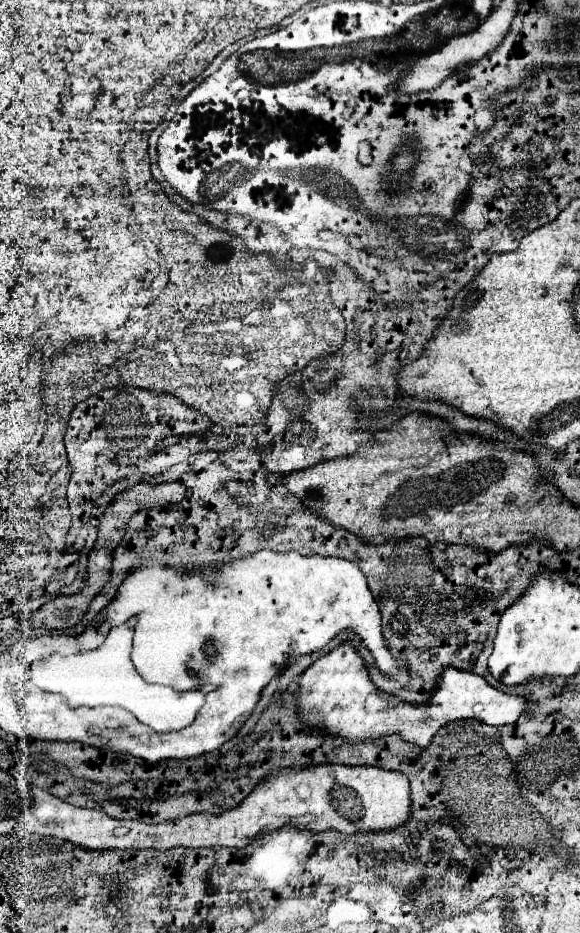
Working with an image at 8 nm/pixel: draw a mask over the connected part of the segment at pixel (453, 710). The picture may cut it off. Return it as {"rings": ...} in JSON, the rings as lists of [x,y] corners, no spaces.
{"rings":[[[350,642],[340,644],[330,654],[316,660],[300,676],[296,704],[300,710],[300,722],[306,728],[316,728],[328,736],[340,736],[346,742],[356,744],[398,734],[404,742],[416,744],[420,748],[428,748],[436,732],[448,722],[472,718],[490,726],[506,726],[514,724],[526,706],[522,696],[494,690],[482,676],[454,668],[442,672],[438,688],[432,692],[432,700],[428,700],[424,708],[402,704],[396,700],[396,696],[384,696],[384,692],[376,692],[362,658]]]}

